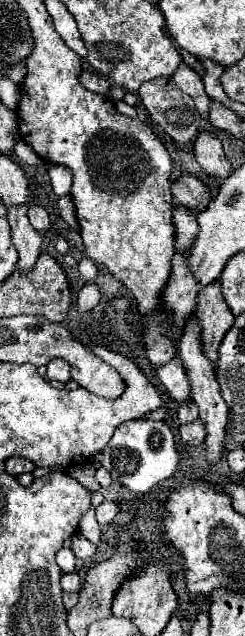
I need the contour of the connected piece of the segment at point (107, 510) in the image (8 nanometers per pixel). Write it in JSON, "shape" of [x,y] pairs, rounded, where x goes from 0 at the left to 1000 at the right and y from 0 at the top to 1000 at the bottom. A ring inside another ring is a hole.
{"shape":[[[420,788],[404,797],[396,797],[396,819],[404,819],[404,825],[437,825],[437,822],[453,822],[461,819],[461,813],[478,810],[478,794],[461,791],[461,788]]]}

